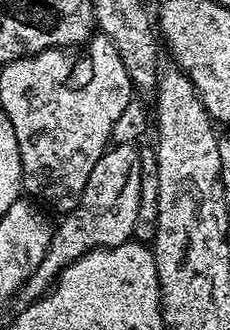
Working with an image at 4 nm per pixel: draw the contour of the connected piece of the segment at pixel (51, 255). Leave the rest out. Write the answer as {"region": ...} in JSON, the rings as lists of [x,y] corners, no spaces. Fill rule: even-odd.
{"region":[[[113,145],[94,164],[90,180],[82,192],[80,202],[73,210],[63,215],[64,223],[55,227],[49,248],[38,264],[37,270],[24,282],[22,297],[25,303],[43,298],[52,288],[61,270],[65,270],[74,260],[87,254],[89,250],[111,248],[129,241],[137,219],[139,206],[139,152],[135,145]]]}

